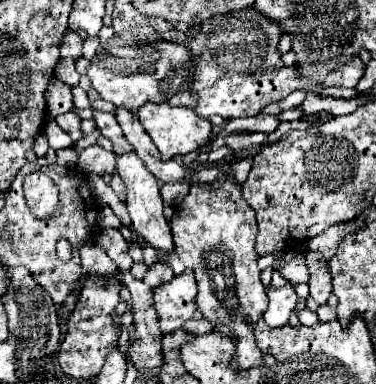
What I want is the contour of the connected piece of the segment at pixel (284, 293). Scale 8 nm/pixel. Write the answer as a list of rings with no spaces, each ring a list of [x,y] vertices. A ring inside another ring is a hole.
[[[286,284],[286,286],[282,286],[282,288],[270,286],[270,288],[266,290],[266,294],[268,294],[268,300],[270,300],[268,310],[264,312],[266,324],[270,324],[272,328],[286,324],[286,322],[290,320],[292,310],[296,308],[298,294],[294,292],[294,288],[292,288],[290,284]]]

